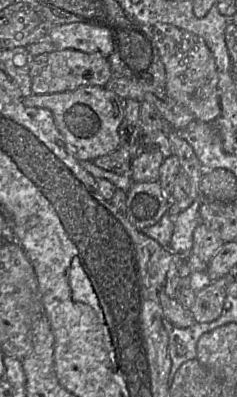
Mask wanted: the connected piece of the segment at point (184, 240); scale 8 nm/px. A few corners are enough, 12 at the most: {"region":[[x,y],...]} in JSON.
{"region":[[198,197],[174,217],[170,248],[189,253],[202,223]]}

